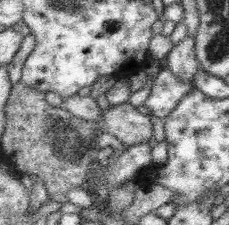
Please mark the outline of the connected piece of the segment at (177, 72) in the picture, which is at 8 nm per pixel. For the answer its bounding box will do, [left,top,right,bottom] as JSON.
[161,36,198,81]

